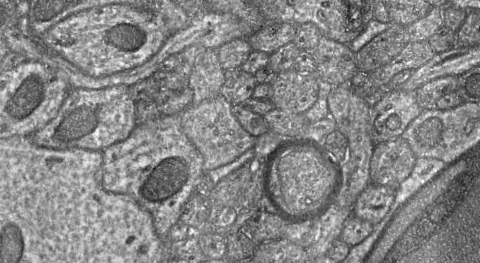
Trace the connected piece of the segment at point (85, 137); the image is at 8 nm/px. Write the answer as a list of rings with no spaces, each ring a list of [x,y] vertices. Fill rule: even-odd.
[[[117,85],[100,89],[73,88],[57,115],[41,130],[32,134],[31,139],[36,145],[46,148],[103,151],[127,139],[137,124],[136,101],[130,94],[130,87]]]

